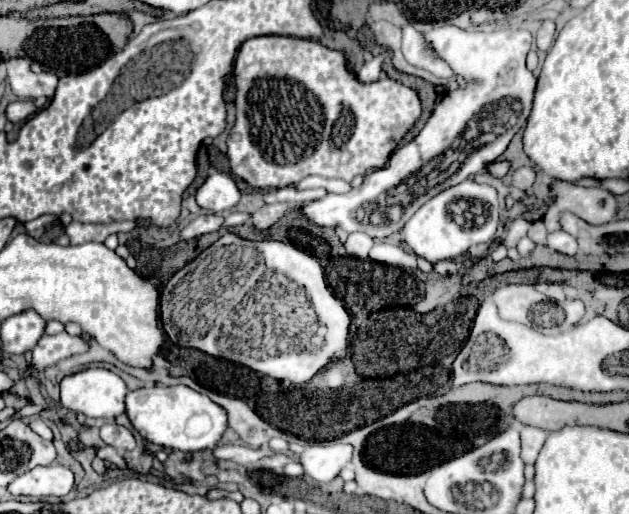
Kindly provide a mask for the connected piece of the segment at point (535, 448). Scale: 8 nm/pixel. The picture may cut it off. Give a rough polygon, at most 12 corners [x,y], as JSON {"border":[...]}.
{"border":[[522,426],[522,460],[536,456],[548,438],[540,428]]}

